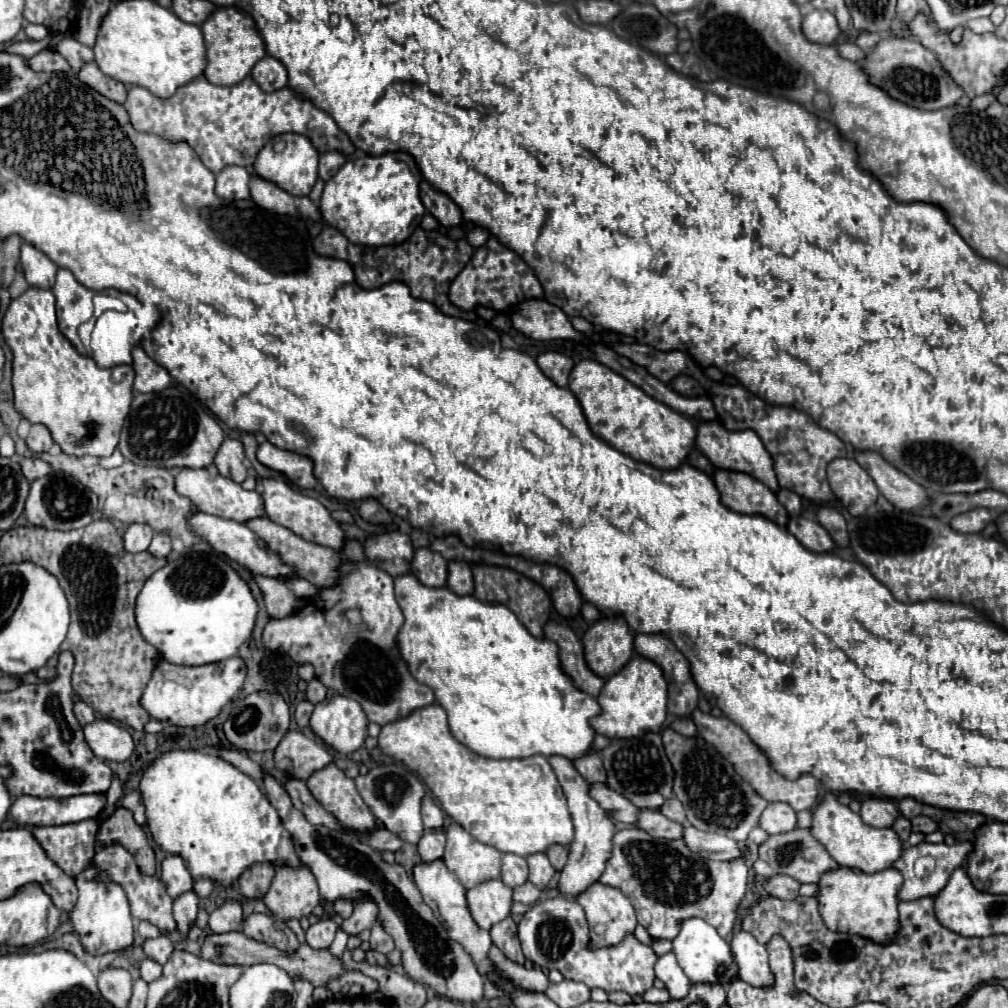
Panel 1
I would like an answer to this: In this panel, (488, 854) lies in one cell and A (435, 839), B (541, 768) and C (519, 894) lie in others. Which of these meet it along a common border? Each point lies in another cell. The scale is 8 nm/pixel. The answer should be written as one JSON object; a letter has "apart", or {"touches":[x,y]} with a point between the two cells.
{"A":{"touches":[445,844]},"B":{"touches":[476,838]},"C":"apart"}

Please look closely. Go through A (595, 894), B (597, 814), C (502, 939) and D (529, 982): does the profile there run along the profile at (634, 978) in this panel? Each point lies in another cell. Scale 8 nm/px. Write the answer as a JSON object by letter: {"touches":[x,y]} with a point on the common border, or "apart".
{"A":{"touches":[589,929]},"B":{"touches":[567,895]},"C":{"touches":[519,940]},"D":{"touches":[541,968]}}

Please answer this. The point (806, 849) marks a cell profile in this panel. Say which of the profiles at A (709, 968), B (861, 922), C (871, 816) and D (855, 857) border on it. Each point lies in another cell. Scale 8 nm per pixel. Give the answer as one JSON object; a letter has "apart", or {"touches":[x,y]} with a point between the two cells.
{"A":"apart","B":{"touches":[824,872]},"C":"apart","D":{"touches":[824,847]}}

